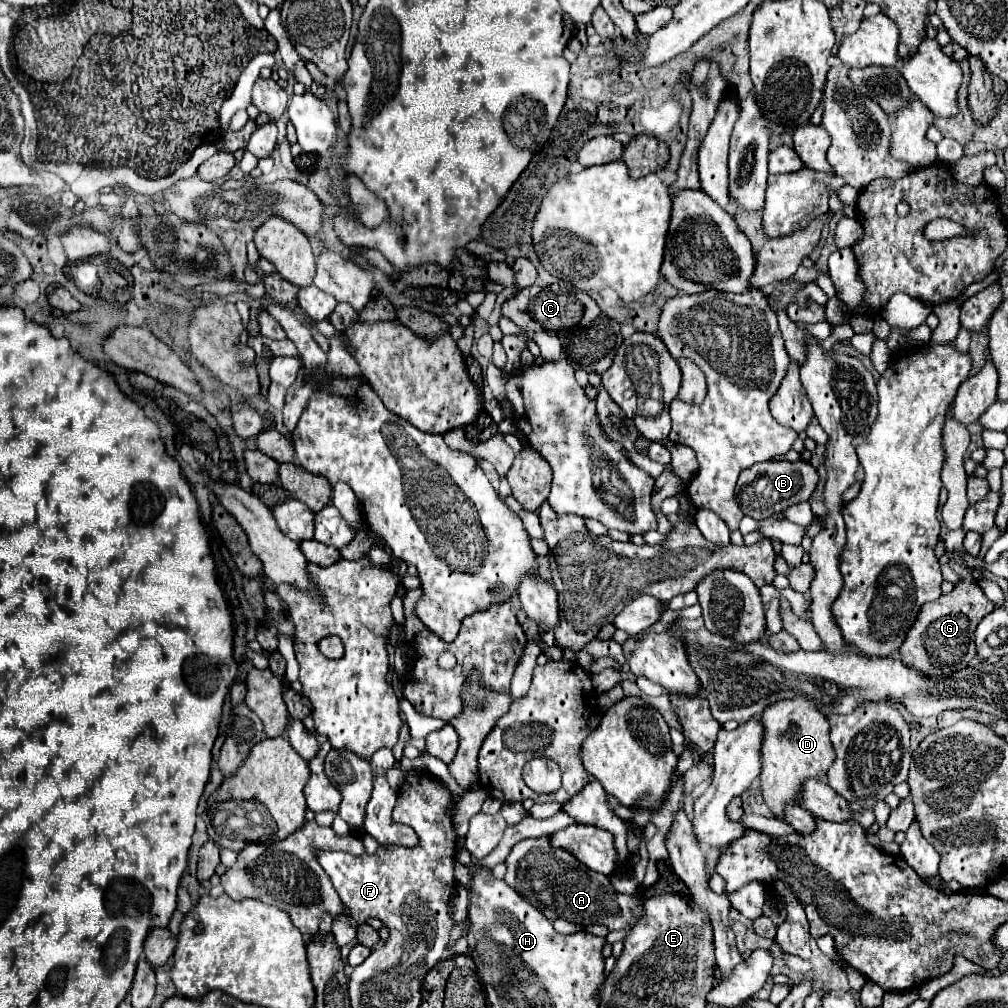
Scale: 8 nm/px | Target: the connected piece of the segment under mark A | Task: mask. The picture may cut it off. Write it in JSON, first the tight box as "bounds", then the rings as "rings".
{"bounds":[505,836,645,930],"rings":[[[547,836],[517,842],[505,864],[505,882],[551,922],[563,918],[581,926],[597,922],[609,930],[623,930],[635,926],[645,916],[643,902],[637,896],[615,892],[607,876],[581,866],[567,850],[551,848]]]}

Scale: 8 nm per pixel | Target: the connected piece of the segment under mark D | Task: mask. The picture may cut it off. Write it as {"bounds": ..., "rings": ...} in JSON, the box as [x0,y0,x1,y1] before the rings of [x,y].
{"bounds":[761,696,833,818],"rings":[[[799,696],[767,706],[761,714],[761,726],[761,790],[773,814],[781,818],[785,804],[797,804],[801,782],[813,776],[823,778],[827,766],[833,762],[833,748],[827,734],[829,722],[809,700]]]}

